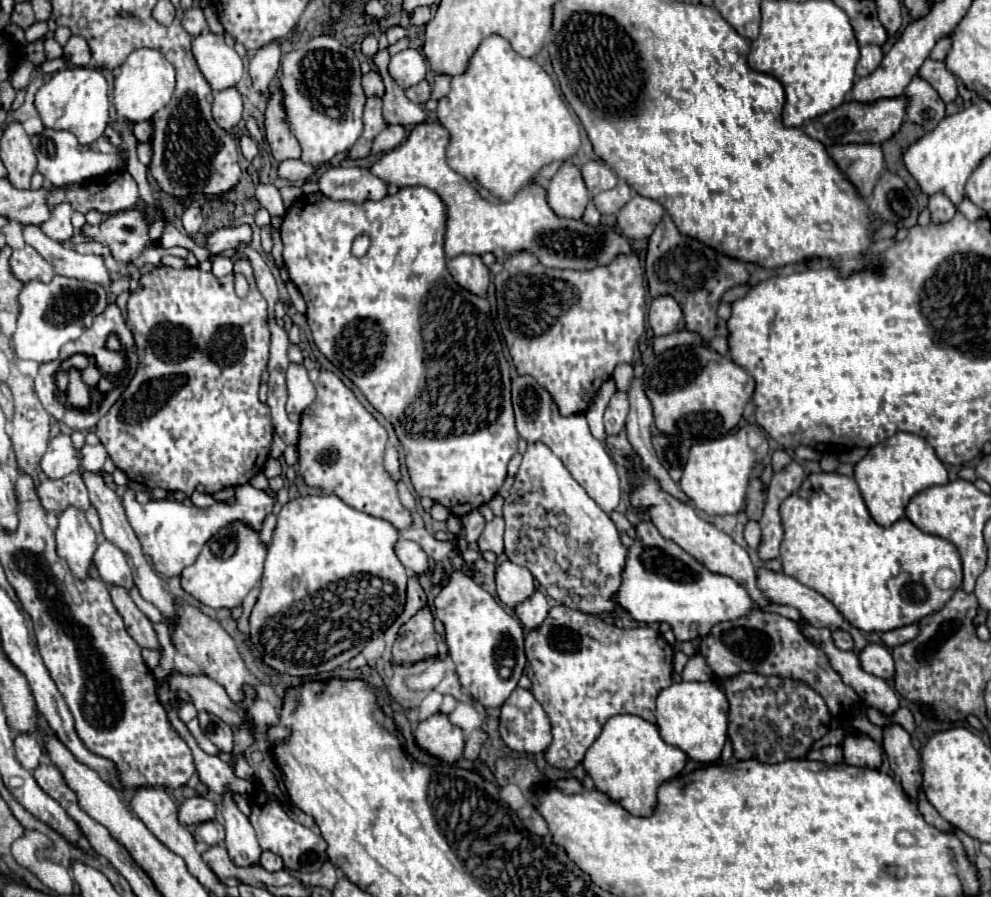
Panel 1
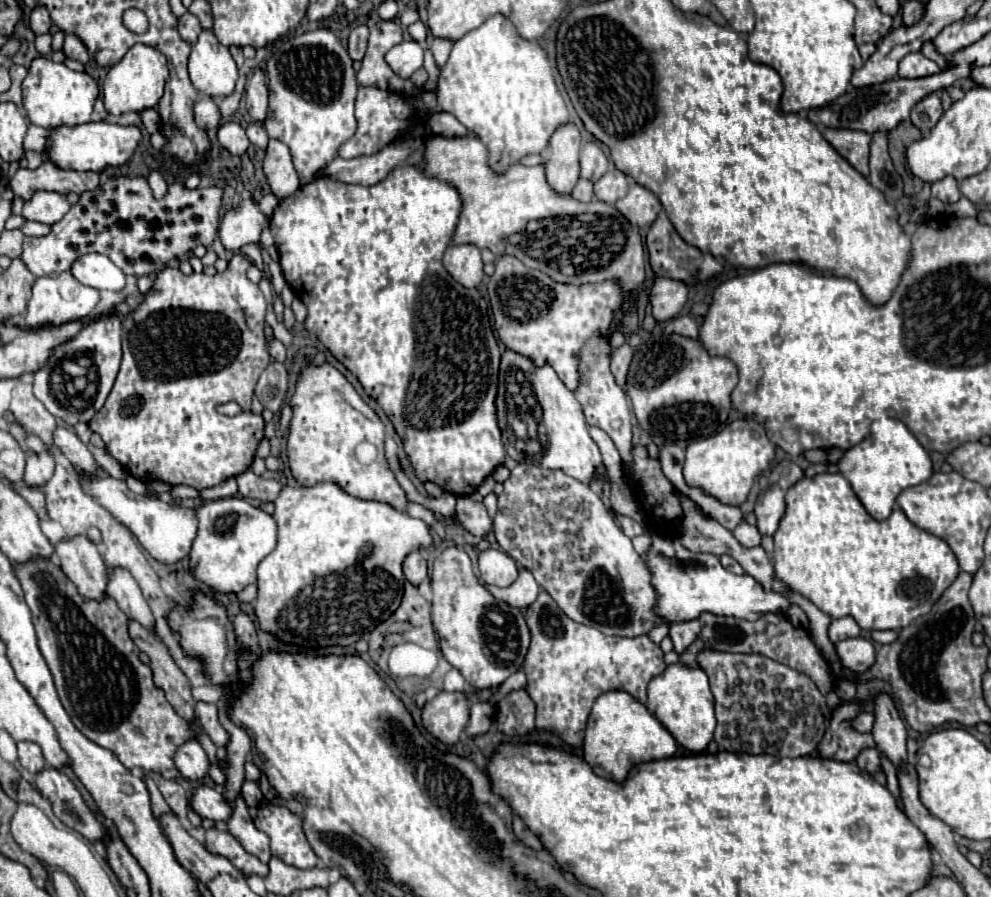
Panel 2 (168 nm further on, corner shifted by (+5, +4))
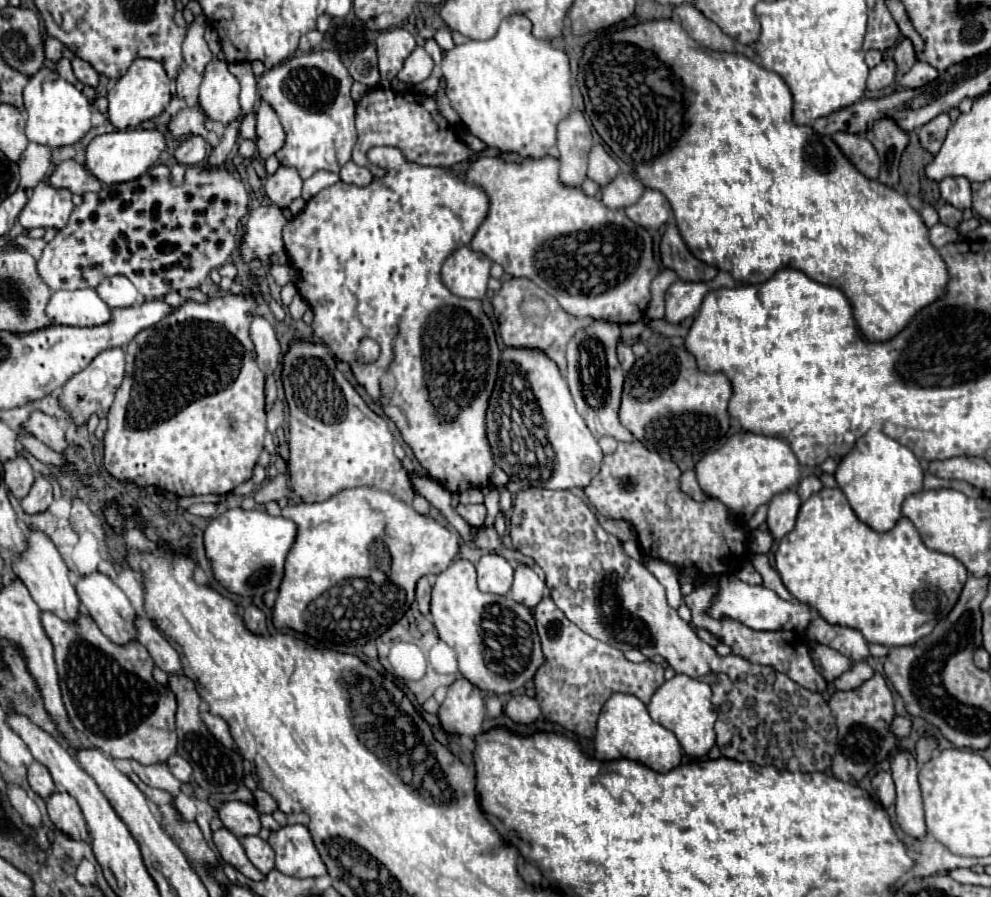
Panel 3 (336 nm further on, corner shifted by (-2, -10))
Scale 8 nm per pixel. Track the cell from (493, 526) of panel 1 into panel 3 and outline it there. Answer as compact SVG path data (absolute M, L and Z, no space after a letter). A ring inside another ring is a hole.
M457 504L457 512L473 526L481 526L485 520L485 506L483 504Z

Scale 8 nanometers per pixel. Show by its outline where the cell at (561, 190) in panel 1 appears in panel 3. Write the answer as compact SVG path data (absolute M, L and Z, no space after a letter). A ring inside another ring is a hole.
M573 110L557 126L557 148L561 152L561 182L579 186L587 176L587 158L591 150L591 128L583 112Z

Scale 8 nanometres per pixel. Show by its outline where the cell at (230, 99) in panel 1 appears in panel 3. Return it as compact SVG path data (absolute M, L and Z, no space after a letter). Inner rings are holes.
M191 136L187 140L183 140L177 148L175 148L175 160L181 162L181 164L187 164L187 166L193 166L193 164L199 164L203 162L207 150L205 150L205 140L201 136Z

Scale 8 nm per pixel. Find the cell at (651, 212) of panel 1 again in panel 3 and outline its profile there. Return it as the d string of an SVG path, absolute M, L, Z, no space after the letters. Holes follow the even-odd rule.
M647 188L643 192L643 196L633 206L625 208L625 212L639 226L657 230L661 224L667 222L669 214L671 214L671 206L659 190L649 190Z

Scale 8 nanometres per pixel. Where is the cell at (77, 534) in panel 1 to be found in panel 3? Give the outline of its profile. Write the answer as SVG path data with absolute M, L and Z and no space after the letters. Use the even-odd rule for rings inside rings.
M93 572L89 576L79 578L75 588L77 588L81 604L87 608L87 612L91 614L91 618L97 622L97 626L101 628L101 632L111 642L117 642L119 646L125 646L125 644L137 640L137 628L135 628L137 610L133 608L133 604L129 602L129 598L123 594L123 590L109 576L101 574L101 572Z

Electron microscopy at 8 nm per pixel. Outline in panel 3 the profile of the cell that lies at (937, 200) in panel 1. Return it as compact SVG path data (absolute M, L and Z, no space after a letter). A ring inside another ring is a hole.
M957 176L957 178L943 178L939 182L939 190L941 190L941 198L959 208L959 210L965 210L965 208L971 208L971 182L963 176Z

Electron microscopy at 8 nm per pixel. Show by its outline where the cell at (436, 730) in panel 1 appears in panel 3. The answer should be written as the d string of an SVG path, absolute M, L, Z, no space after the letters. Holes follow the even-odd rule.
M459 678L449 686L447 698L439 708L439 720L447 732L477 736L483 730L485 700L481 690L467 678Z

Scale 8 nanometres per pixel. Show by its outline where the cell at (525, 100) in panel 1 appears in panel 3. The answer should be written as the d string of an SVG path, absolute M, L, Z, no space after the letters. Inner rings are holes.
M523 14L505 18L497 34L489 40L467 40L443 52L441 72L445 80L445 94L451 108L461 116L461 122L473 136L491 148L515 152L523 158L543 158L555 146L557 122L571 110L571 66L563 50L555 48L549 40L539 40L531 34L531 22Z

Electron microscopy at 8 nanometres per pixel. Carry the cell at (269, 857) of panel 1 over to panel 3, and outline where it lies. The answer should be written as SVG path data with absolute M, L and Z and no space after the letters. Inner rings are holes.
M245 836L241 838L241 844L247 852L247 858L253 862L253 866L261 874L269 874L269 870L273 870L275 854L273 854L273 848L265 840L261 840L259 836Z

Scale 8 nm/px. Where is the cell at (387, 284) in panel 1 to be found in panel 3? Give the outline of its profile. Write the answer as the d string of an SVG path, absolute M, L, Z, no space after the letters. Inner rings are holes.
M405 162L405 166L387 172L383 178L375 178L369 186L337 182L323 188L283 230L285 252L289 254L291 266L301 274L301 278L297 278L297 290L315 312L315 336L325 344L329 342L331 352L351 364L357 382L369 388L373 400L397 422L403 440L411 446L421 466L449 492L487 486L495 466L489 444L485 442L485 406L497 378L501 352L493 326L481 310L481 302L459 298L441 282L441 264L457 246L471 242L487 212L489 196L481 186L465 182L449 168ZM363 338L373 338L381 346L381 358L373 364L353 362ZM395 340L417 340L417 352L407 350L407 360L395 362ZM387 372L395 376L391 394L381 388L381 380Z

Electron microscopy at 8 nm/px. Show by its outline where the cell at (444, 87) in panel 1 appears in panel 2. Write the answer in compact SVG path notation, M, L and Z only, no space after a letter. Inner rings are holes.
M438 38L432 40L430 50L432 50L432 54L434 54L434 60L436 60L436 66L438 66L438 68L442 68L442 66L446 64L446 60L448 60L448 56L450 56L450 48L452 48L450 40L438 40Z

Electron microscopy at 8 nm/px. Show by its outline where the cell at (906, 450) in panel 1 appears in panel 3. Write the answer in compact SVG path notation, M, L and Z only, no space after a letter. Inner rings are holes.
M879 428L869 430L855 442L853 450L839 462L833 476L857 518L877 532L891 530L901 518L903 500L909 494L923 490L923 468L915 454Z

